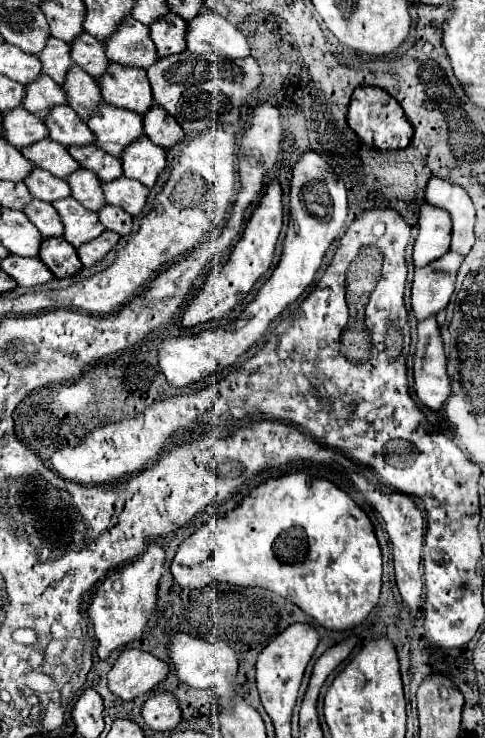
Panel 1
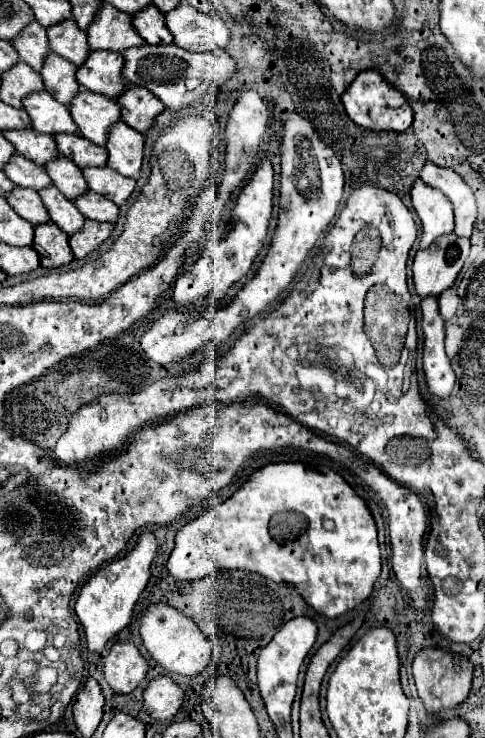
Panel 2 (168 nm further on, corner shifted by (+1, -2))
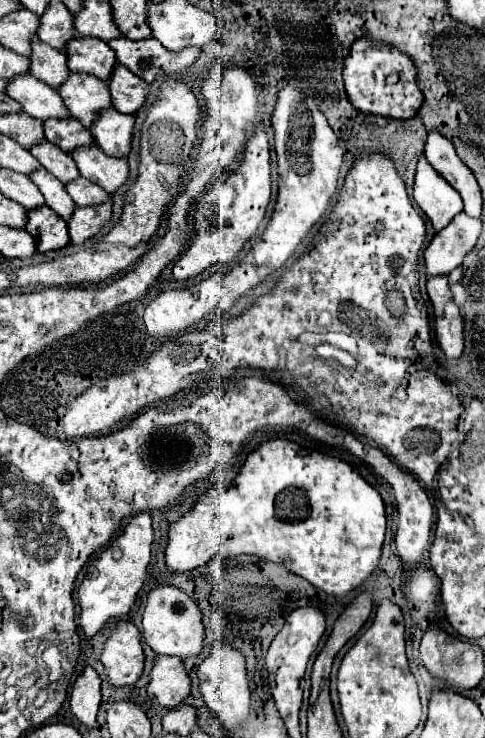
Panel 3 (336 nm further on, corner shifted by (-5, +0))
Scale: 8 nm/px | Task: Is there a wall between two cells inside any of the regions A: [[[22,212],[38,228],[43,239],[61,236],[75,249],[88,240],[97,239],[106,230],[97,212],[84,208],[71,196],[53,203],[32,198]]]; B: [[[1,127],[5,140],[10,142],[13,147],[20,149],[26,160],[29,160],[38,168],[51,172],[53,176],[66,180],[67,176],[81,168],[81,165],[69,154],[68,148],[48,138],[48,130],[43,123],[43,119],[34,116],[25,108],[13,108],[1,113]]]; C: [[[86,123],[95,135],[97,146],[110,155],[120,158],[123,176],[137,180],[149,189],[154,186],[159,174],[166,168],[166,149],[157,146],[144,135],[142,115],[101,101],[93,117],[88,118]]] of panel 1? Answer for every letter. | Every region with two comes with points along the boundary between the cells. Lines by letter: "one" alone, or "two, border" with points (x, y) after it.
A: two, border (52, 203), (60, 217), (63, 226), (63, 236)
B: two, border (47, 138), (39, 139), (20, 149)
C: two, border (143, 135), (131, 141), (123, 149), (120, 159)

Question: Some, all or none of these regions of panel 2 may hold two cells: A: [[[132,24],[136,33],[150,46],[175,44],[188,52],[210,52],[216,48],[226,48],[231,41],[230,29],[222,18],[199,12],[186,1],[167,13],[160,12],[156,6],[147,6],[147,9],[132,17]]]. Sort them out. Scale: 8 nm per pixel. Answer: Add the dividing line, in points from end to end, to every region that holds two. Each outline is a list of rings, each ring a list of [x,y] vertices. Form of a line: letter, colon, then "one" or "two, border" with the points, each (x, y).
A: two, border (165, 13), (165, 26), (171, 34), (174, 43)

